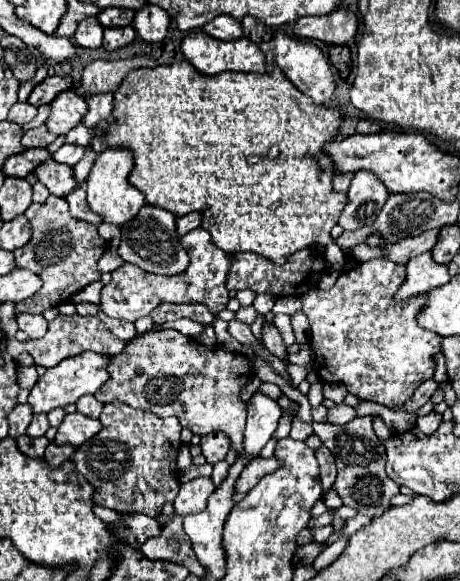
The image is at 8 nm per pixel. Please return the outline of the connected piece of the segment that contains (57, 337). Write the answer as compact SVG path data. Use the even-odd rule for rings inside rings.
M58 314L50 324L48 324L48 332L46 336L38 338L38 340L30 340L26 346L22 346L22 350L26 350L34 362L38 366L44 366L44 368L52 368L56 366L58 362L62 362L64 358L70 358L70 356L78 356L82 352L98 352L98 354L108 354L108 356L114 356L114 354L120 354L120 350L124 350L124 342L120 338L116 338L96 316L62 316Z

